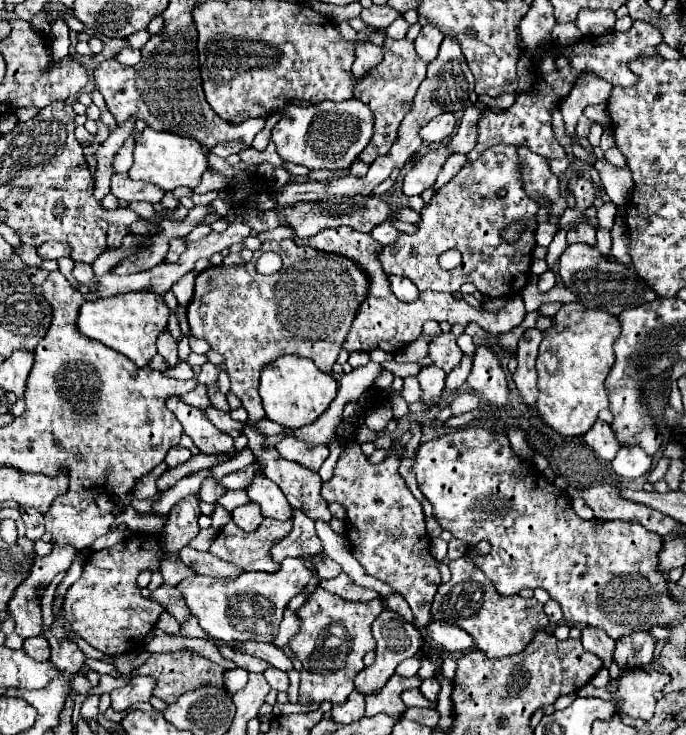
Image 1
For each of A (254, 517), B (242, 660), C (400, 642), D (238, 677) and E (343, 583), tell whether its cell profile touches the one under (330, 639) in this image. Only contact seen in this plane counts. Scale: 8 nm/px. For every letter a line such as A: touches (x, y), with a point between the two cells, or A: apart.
A: apart
B: apart
C: touches (370, 628)
D: apart
E: touches (352, 600)

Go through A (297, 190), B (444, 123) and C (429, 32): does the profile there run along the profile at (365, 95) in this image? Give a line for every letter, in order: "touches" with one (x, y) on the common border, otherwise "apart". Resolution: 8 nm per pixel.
A: touches (405, 116)
B: apart
C: touches (418, 54)

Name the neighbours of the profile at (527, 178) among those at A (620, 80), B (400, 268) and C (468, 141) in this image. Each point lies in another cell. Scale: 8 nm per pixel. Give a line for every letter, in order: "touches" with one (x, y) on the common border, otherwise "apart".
A: touches (533, 151)
B: touches (521, 179)
C: apart

